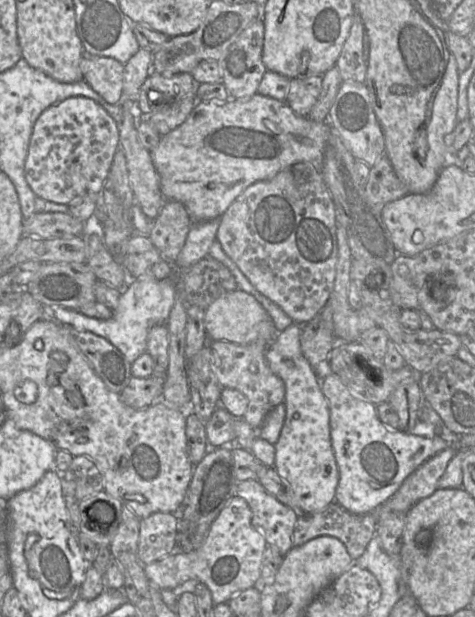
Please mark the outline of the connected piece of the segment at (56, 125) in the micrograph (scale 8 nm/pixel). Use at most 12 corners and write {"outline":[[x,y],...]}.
{"outline":[[69,97],[36,120],[24,165],[36,197],[99,196],[116,121]]}

